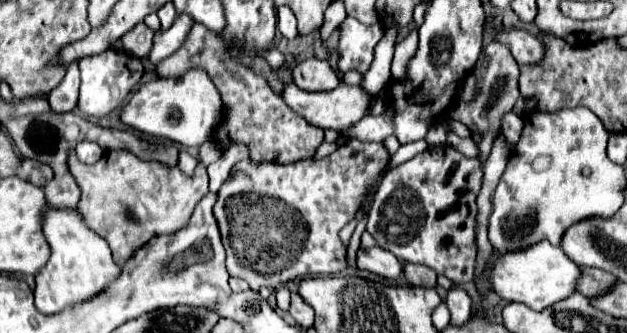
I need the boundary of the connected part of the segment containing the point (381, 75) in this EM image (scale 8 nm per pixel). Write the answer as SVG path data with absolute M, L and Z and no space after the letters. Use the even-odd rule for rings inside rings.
M390 24L384 32L384 38L376 46L376 54L370 70L362 76L362 82L360 82L362 90L370 90L370 94L374 96L378 96L390 82L390 62L394 54L396 36L398 36L398 26Z

